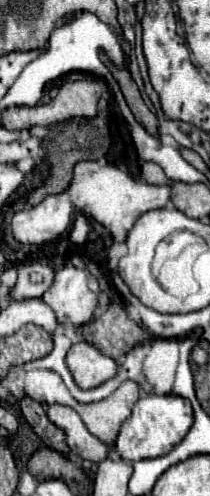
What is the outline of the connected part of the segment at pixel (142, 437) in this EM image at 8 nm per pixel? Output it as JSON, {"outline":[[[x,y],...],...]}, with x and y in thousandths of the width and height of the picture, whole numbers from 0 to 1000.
{"outline":[[[714,792],[657,804],[648,817],[629,821],[629,837],[590,849],[543,905],[600,929],[667,929],[790,917],[829,897],[848,897],[886,881],[914,853],[924,853],[924,829],[895,804],[838,800],[819,792],[800,796]]]}

